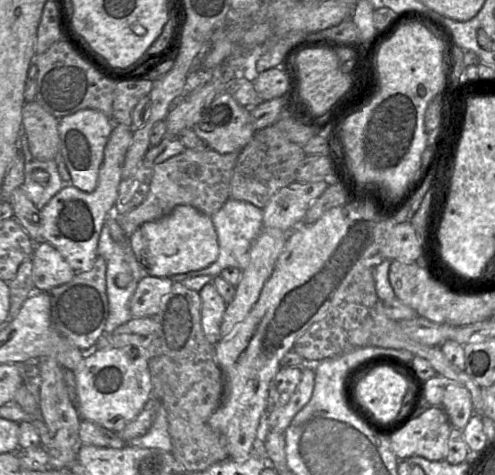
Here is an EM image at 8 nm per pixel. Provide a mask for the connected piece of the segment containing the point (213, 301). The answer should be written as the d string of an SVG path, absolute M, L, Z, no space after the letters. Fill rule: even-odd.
M207 283L199 291L201 297L201 325L205 337L211 344L216 344L220 338L220 325L226 310L226 302L213 283Z

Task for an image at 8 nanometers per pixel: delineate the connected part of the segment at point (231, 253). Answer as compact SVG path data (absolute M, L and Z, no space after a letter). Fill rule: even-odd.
M229 198L223 206L211 216L212 223L217 233L219 253L217 259L208 267L201 270L176 274L170 277L173 283L197 276L218 276L227 267L244 270L249 263L249 254L252 244L263 228L263 209L241 200Z

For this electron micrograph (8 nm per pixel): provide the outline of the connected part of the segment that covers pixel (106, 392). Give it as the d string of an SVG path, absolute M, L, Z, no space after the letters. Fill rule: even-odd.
M141 346L82 350L84 359L74 376L78 397L77 410L82 420L95 422L118 433L141 412L152 396L148 367L149 352Z

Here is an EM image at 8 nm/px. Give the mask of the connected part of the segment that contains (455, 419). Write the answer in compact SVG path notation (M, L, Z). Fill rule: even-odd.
M448 382L441 407L452 428L463 430L474 415L470 392L462 385Z

